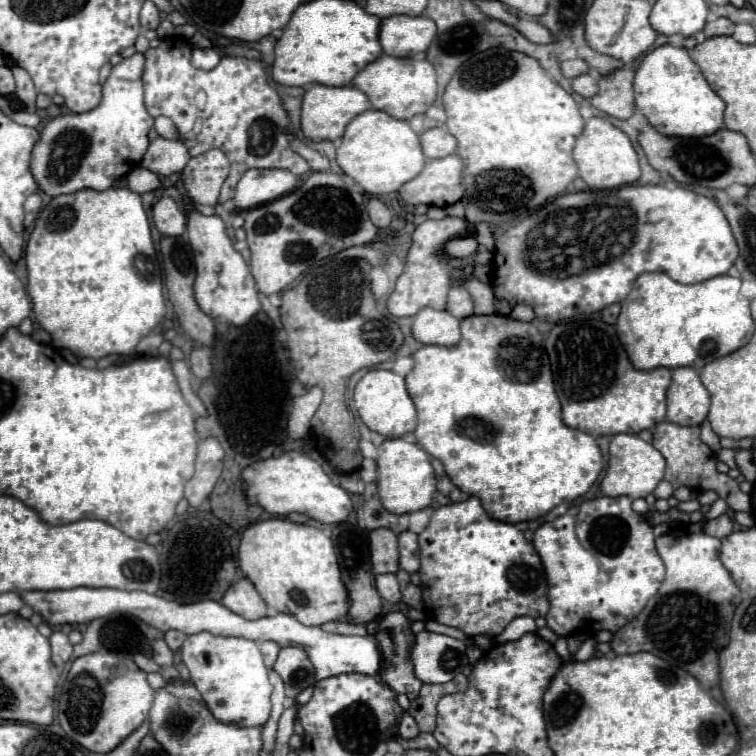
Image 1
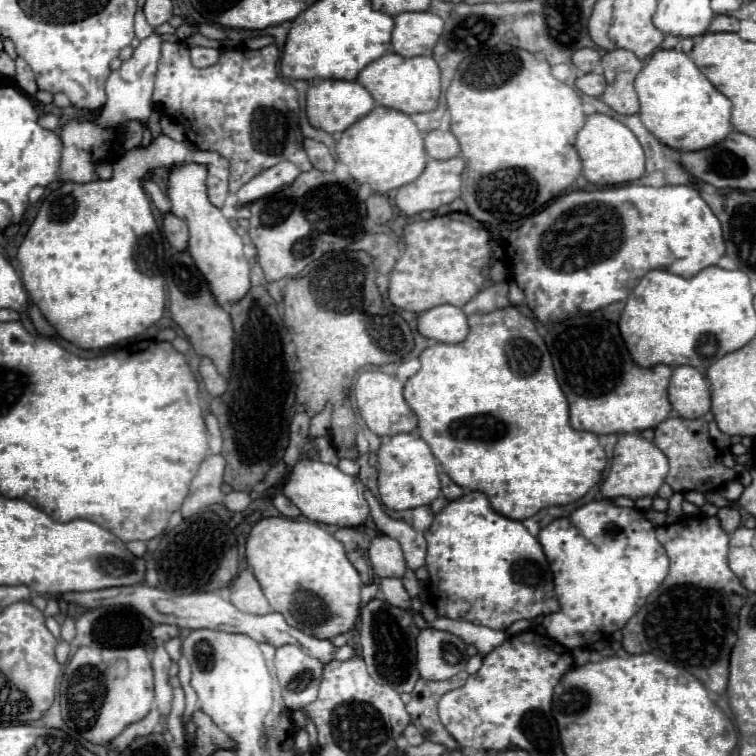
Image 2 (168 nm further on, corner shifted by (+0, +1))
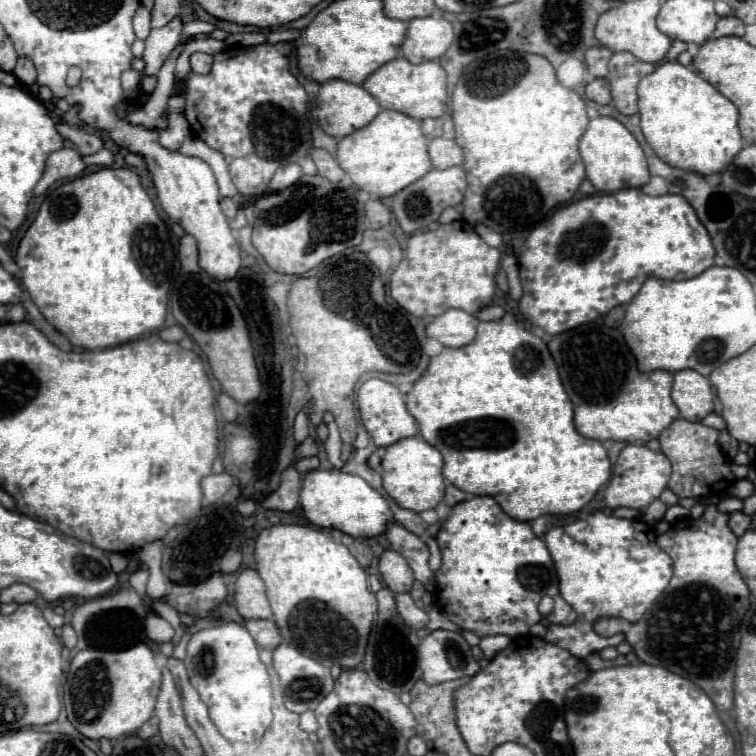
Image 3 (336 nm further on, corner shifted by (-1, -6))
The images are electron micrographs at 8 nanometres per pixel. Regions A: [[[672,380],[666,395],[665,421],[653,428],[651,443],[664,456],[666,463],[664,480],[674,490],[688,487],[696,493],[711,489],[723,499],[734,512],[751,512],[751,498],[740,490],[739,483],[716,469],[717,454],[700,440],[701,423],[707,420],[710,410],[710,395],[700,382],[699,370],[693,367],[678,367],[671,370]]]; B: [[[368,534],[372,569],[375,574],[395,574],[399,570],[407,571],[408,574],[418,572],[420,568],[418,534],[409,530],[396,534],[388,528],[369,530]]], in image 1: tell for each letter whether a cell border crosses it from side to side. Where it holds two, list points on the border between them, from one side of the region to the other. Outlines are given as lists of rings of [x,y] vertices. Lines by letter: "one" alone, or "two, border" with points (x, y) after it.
A: two, border (665, 420), (683, 425), (700, 426)
B: two, border (397, 534), (398, 552), (399, 569)

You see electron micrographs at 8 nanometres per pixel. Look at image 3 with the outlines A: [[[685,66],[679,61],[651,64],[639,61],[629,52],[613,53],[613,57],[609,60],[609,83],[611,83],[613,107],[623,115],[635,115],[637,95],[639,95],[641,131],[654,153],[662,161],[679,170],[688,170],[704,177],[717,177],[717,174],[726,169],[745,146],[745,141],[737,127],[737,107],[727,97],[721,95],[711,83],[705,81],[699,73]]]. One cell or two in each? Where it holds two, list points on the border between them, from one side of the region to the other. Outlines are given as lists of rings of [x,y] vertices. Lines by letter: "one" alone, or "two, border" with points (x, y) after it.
A: two, border (656, 64), (653, 70), (638, 83), (636, 88), (637, 94)

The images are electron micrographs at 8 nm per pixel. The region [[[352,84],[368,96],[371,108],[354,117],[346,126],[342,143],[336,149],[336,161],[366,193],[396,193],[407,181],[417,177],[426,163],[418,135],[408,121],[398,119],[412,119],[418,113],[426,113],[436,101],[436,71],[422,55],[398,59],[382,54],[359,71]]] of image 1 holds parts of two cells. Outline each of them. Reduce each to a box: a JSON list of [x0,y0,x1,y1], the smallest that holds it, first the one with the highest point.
[[352,54,438,119],[335,108,426,195]]

